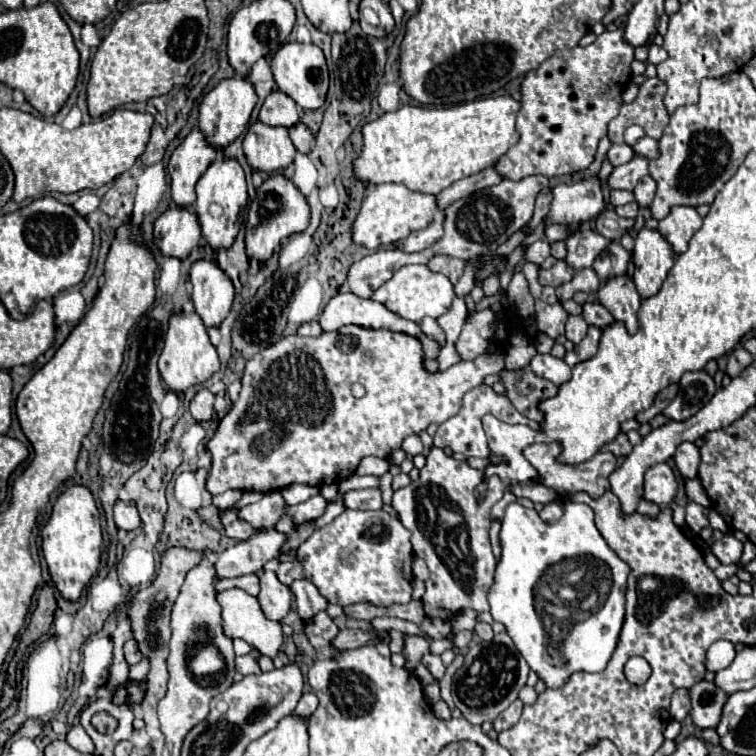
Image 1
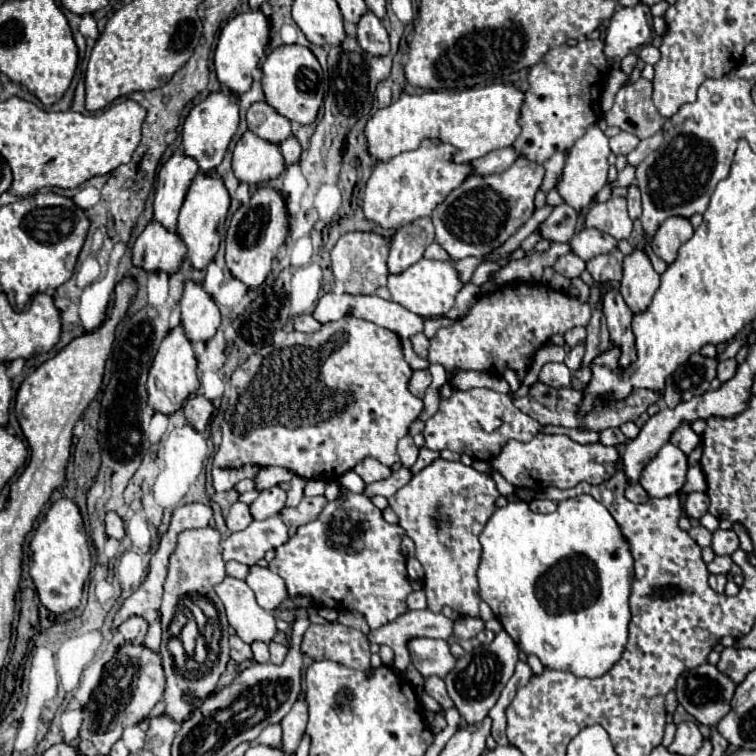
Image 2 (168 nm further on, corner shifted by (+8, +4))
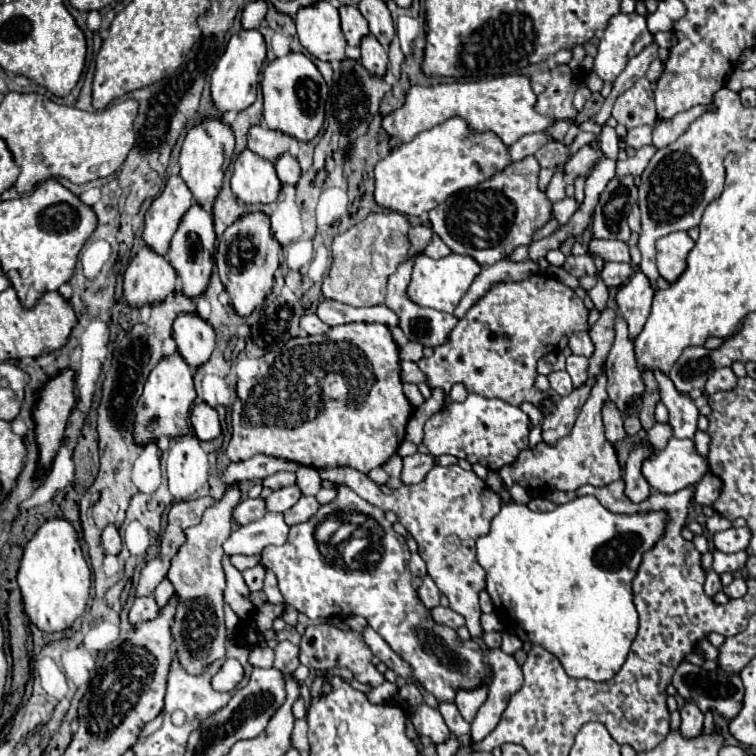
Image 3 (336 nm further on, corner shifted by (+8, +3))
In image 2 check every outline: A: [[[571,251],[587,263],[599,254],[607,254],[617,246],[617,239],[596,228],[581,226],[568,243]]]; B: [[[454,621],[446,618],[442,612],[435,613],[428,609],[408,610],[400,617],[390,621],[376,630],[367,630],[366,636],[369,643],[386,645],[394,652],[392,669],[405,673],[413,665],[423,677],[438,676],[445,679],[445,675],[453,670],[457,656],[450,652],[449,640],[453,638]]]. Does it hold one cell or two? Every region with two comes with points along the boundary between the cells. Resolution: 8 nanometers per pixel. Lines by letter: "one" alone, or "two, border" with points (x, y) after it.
A: one
B: two, border (448, 641), (433, 637), (414, 637), (407, 645), (412, 664)

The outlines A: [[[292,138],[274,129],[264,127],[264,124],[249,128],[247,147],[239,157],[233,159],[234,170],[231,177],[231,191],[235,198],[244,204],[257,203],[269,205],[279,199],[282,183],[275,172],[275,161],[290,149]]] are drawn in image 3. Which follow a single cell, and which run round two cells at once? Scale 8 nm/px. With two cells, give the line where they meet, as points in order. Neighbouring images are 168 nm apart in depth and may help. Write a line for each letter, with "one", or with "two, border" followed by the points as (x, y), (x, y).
A: two, border (246, 148), (263, 158), (267, 158), (273, 164)

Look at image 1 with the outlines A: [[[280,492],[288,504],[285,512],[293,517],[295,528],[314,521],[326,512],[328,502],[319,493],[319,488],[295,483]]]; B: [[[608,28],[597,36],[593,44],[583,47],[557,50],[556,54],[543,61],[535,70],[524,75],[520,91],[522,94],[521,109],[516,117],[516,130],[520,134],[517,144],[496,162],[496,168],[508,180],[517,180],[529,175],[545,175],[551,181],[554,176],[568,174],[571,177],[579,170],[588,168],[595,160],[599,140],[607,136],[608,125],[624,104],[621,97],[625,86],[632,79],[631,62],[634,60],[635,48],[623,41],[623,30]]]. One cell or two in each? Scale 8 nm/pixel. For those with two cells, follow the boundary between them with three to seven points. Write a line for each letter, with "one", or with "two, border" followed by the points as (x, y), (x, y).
A: two, border (319, 493), (300, 503), (288, 505)
B: one

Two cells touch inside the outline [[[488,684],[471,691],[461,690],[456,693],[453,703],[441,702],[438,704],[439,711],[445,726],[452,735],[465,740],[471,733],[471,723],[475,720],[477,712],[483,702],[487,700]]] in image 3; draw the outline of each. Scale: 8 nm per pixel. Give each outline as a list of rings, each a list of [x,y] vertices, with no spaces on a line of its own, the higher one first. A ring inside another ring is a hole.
[[[483,684],[481,688],[474,688],[471,691],[461,690],[456,693],[455,705],[461,717],[471,724],[479,711],[483,702],[487,700],[488,684]]]
[[[441,702],[437,706],[444,720],[445,726],[452,735],[456,735],[457,738],[465,740],[469,738],[471,733],[471,724],[467,723],[461,713],[457,710],[455,702]]]

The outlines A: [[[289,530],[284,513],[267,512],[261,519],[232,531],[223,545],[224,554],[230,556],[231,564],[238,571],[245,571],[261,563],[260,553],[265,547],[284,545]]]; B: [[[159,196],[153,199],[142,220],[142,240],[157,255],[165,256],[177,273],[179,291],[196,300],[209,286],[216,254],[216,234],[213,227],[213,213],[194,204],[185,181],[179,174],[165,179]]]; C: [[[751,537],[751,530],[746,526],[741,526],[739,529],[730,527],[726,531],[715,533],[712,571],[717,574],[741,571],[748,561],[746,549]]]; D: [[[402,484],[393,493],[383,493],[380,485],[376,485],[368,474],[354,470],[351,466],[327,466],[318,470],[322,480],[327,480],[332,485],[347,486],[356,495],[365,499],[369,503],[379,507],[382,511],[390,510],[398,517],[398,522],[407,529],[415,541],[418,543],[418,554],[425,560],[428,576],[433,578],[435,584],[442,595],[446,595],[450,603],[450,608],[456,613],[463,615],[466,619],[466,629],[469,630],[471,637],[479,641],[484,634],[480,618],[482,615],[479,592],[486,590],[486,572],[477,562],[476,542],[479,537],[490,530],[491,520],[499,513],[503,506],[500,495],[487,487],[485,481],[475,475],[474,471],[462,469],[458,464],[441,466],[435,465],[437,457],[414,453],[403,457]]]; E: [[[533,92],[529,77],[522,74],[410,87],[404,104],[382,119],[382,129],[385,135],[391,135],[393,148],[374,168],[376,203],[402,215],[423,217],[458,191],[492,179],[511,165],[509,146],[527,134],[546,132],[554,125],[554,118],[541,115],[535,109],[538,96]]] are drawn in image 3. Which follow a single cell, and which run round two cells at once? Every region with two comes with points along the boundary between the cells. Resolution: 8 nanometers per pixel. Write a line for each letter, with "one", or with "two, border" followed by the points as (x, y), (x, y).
A: two, border (259, 554), (232, 554), (230, 556)
B: two, border (194, 204), (184, 213), (170, 239), (166, 255)
C: two, border (715, 550), (718, 549), (723, 552), (745, 550)
D: two, border (436, 466), (419, 482), (402, 484)
E: two, border (393, 145), (406, 142), (451, 116), (460, 116), (471, 130), (491, 130), (508, 146)

